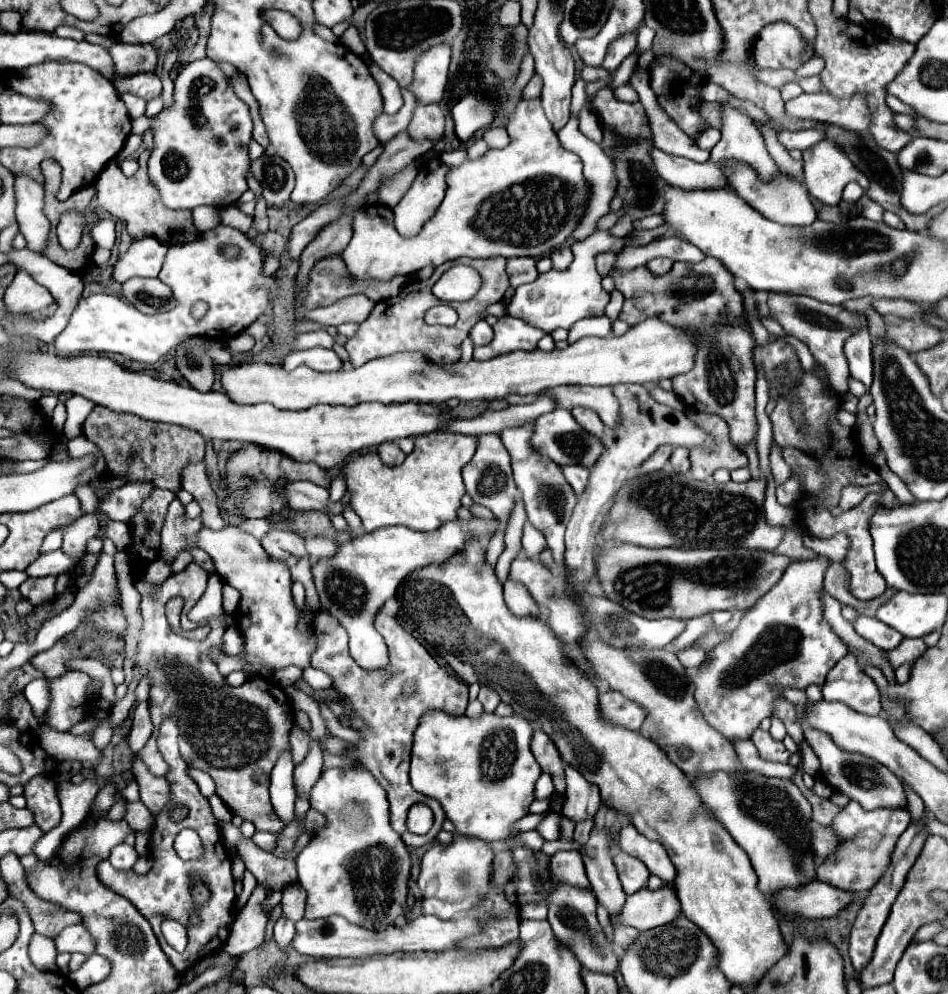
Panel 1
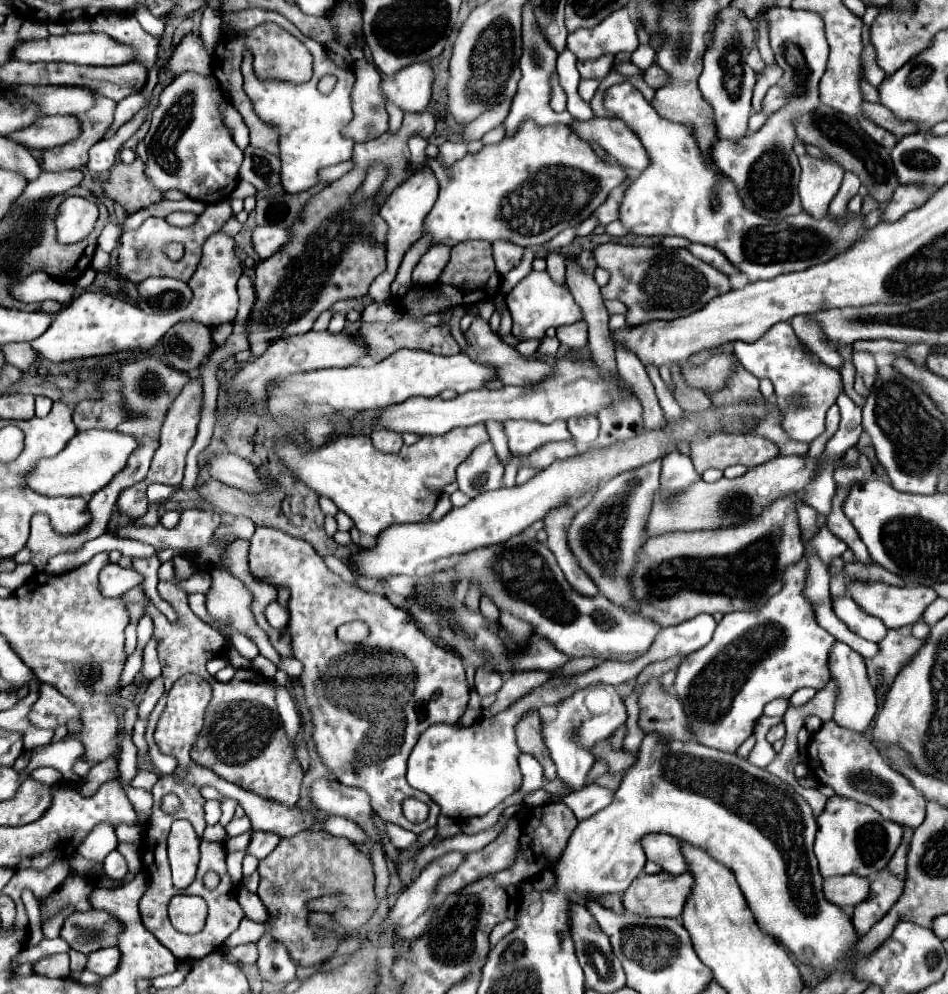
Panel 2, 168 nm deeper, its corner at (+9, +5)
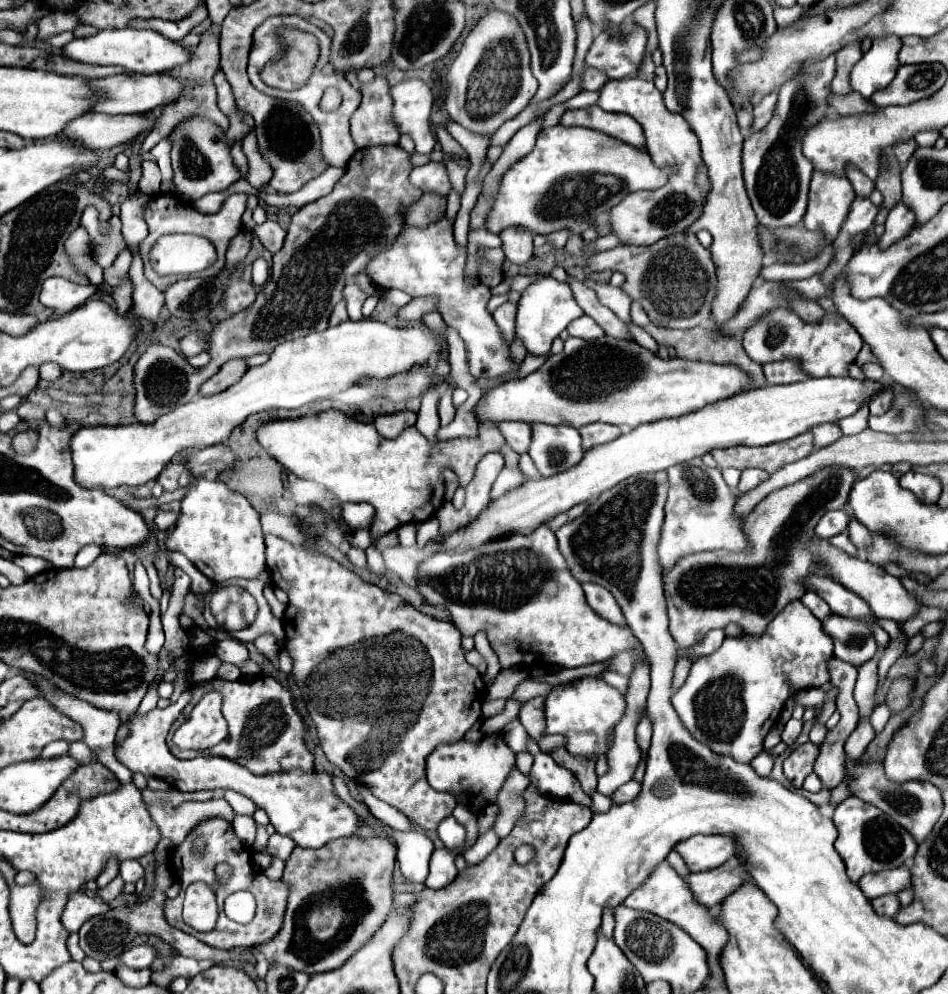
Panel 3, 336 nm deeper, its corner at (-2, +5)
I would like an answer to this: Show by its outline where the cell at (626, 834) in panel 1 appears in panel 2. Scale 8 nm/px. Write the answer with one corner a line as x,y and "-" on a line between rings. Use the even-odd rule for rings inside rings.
649,835
643,843
645,855
649,861
657,861
663,871
673,873
673,875
681,875
689,869
683,853
681,853
681,841
673,835

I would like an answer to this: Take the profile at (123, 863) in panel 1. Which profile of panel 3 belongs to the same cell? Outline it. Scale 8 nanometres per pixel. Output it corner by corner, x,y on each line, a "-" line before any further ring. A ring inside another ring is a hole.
128,859
120,863
120,877
126,883
136,883
144,875
144,867
136,859

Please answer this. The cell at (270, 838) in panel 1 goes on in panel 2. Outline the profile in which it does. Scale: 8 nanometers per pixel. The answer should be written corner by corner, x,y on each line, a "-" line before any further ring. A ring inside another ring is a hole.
255,831
253,839
247,847
249,855
255,855
257,859
265,859
281,841
281,837
277,837
275,833
265,833
265,831

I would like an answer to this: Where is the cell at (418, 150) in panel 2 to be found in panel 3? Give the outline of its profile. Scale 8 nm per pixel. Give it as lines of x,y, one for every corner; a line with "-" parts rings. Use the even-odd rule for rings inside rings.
412,77
412,79
404,79
402,83
394,85
390,89
390,95
394,99
394,121
398,123
400,133
410,133
412,141
416,143
416,153
430,153
436,145
436,139
430,133
430,121
428,121
430,109
432,109
432,103
434,103
430,87
422,79

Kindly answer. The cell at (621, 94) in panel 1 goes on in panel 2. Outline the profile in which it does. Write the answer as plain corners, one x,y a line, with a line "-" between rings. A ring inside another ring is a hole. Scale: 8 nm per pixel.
631,83
611,85
605,91
603,105
627,123
649,155
649,167
627,187
619,205
619,221
629,233
659,237
683,235
693,243
717,247
749,281
757,281
829,261
849,249
865,231
861,217
849,217
847,221
823,217
815,221
807,213
785,219
763,219
761,215
749,213
741,205
733,183
705,165
691,129
659,117
637,87
-
715,191
719,193
719,207
713,205

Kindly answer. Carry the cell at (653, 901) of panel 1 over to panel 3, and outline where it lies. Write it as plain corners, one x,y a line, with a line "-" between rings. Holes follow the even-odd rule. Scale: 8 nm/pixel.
738,857
728,859
724,865
704,871
704,873
692,873
690,877
684,877
688,881
688,889
692,889
692,895
700,905
714,909
728,897
740,883
748,879
744,871
744,863

